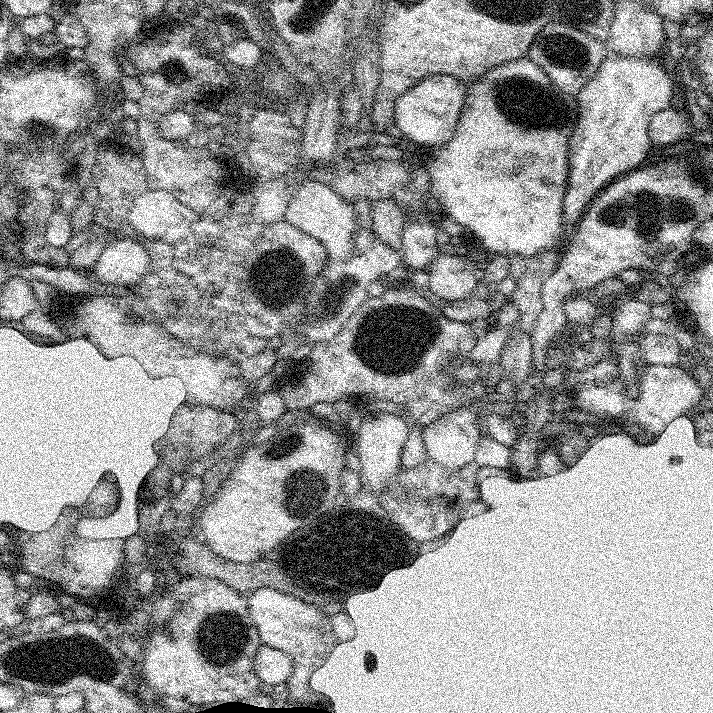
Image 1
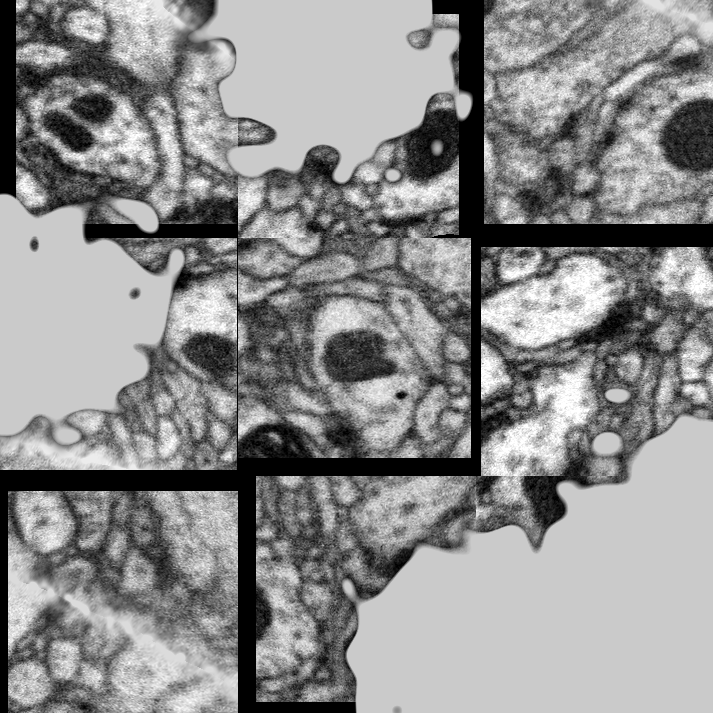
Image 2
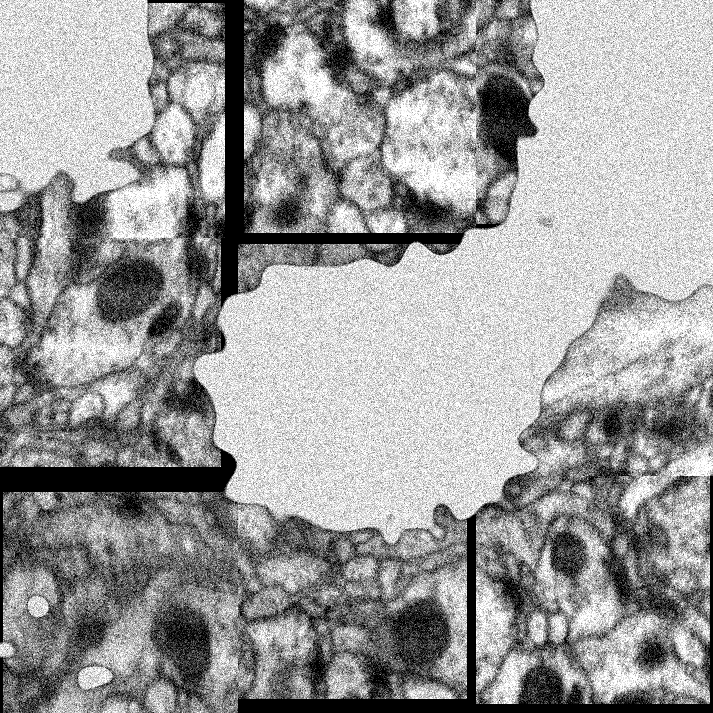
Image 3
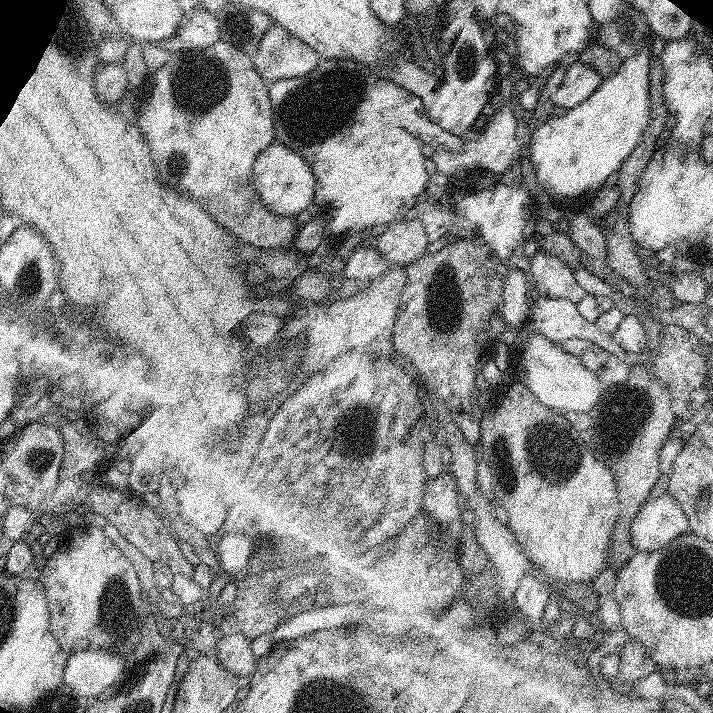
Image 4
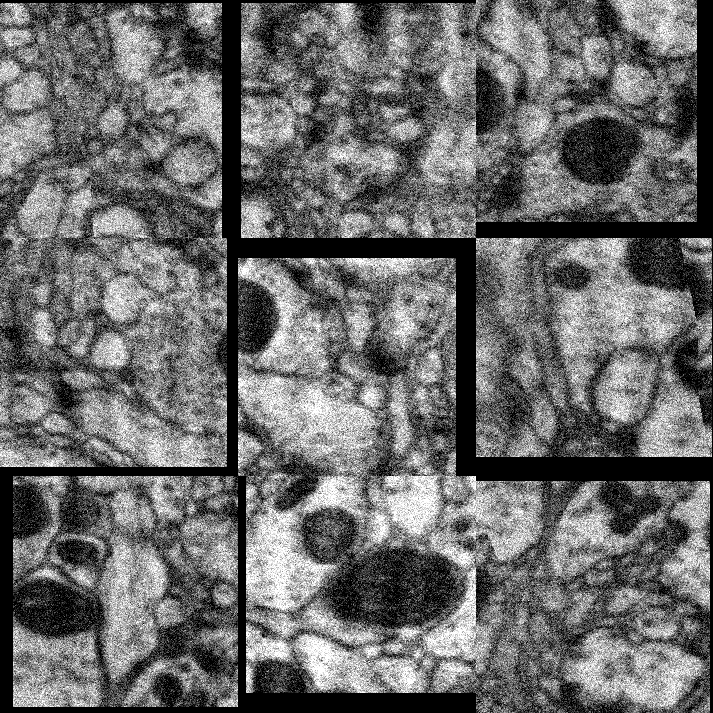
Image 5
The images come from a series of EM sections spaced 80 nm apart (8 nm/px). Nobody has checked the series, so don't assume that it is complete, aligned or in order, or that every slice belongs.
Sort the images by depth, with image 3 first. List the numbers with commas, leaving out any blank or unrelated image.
3, 4, 2, 5, 1

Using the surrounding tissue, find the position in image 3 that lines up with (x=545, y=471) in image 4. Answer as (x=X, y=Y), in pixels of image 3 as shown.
(x=125, y=312)

